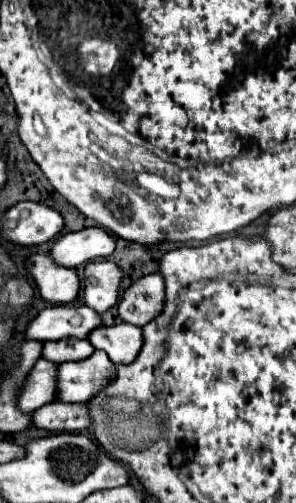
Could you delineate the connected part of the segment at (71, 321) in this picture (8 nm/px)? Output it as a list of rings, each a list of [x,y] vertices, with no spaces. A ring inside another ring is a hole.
[[[55,305],[43,309],[25,331],[27,339],[39,341],[57,341],[65,337],[87,339],[89,331],[103,327],[103,319],[97,311],[87,305],[69,307],[69,305]]]

